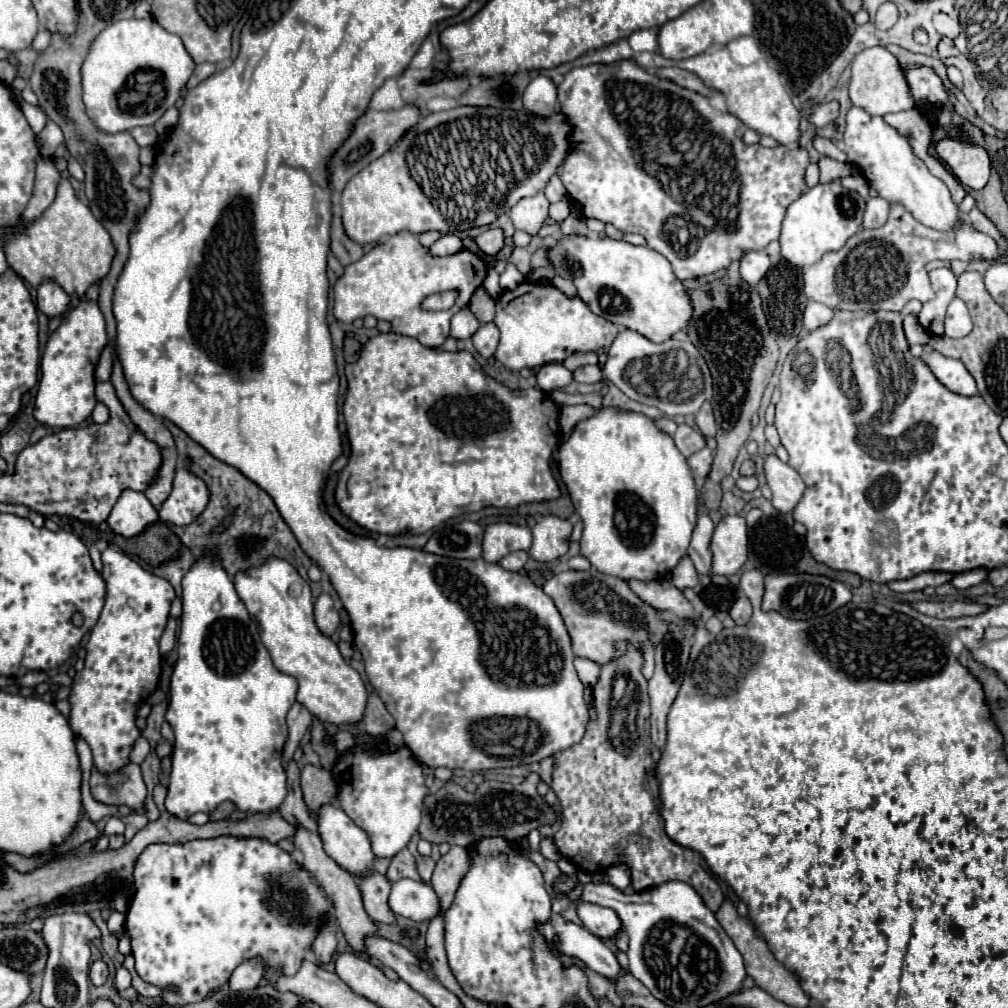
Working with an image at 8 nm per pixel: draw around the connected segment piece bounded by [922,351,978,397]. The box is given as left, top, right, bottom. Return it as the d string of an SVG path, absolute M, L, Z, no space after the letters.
M932 351L928 355L922 357L932 373L936 375L936 379L946 385L950 391L958 393L958 395L966 395L966 397L972 397L972 395L978 395L978 387L976 387L976 381L974 377L968 373L968 369L962 365L962 361L956 361L956 359L950 359L950 357L944 357L940 355L938 351Z

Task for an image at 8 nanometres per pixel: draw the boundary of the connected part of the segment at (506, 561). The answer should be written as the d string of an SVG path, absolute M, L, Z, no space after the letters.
M514 551L514 553L506 555L506 557L500 561L500 565L502 565L504 569L508 569L508 571L520 571L520 569L526 565L526 561L528 561L528 553L526 553L526 551Z

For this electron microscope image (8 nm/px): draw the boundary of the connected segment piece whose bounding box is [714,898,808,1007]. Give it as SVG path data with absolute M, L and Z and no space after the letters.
M725 898L721 907L714 915L716 915L718 923L722 925L722 929L726 931L726 935L734 941L736 949L740 951L740 955L744 957L746 973L754 979L756 985L760 985L760 989L764 989L774 999L778 999L778 1001L782 1001L782 1003L786 1003L790 1007L808 1007L808 995L802 991L798 979L780 961L776 961L776 957L772 955L772 951L768 949L768 945L766 945L766 941L762 937L754 937L752 923L736 913L736 907L732 905L732 901L729 898Z

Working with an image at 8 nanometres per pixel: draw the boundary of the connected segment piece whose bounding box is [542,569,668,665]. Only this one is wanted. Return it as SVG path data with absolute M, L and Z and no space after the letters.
M596 569L562 571L548 579L542 589L548 597L552 597L566 623L574 655L592 659L598 665L604 665L610 659L622 655L628 643L642 647L646 637L658 643L668 631L666 621L658 619L656 611L638 599L622 579L604 575Z

